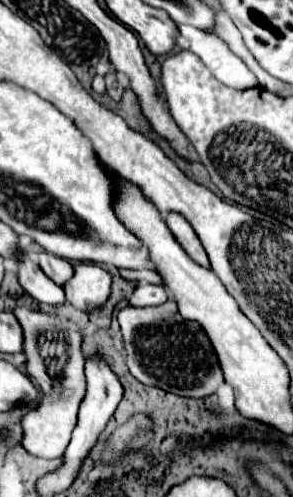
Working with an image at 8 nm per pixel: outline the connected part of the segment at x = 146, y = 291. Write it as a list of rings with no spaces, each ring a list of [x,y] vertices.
[[[140,283],[132,297],[130,297],[130,305],[134,307],[148,307],[148,305],[162,305],[168,299],[166,289],[160,285],[150,285],[150,283]]]

